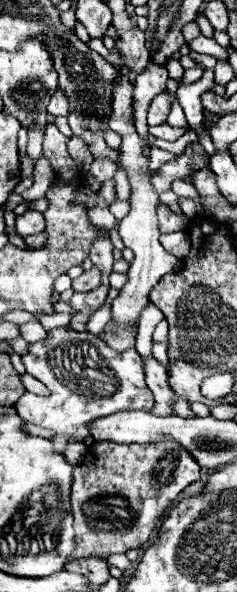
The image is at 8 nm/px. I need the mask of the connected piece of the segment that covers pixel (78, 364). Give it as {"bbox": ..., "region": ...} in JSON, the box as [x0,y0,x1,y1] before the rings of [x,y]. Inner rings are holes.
{"bbox":[16,328,154,456],"region":[[[54,328],[48,332],[48,338],[36,344],[30,344],[30,352],[22,356],[22,362],[26,366],[26,372],[36,376],[44,386],[50,390],[50,396],[34,396],[34,394],[22,394],[22,398],[16,402],[16,412],[24,422],[38,424],[46,430],[52,430],[54,436],[50,438],[56,454],[64,456],[64,450],[72,442],[84,444],[86,436],[90,436],[88,422],[96,418],[104,418],[108,414],[124,412],[124,410],[152,410],[154,398],[152,390],[148,390],[144,382],[144,360],[136,350],[126,350],[122,354],[108,348],[98,336],[90,332],[76,332],[66,328]]]}

